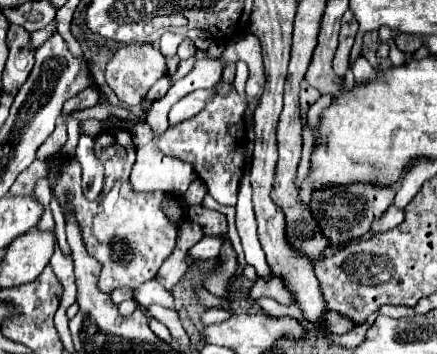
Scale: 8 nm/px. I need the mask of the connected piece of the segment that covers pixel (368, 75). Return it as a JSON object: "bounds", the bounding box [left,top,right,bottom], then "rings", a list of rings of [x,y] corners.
{"bounds":[352,56,376,84],"rings":[[[360,56],[356,60],[356,64],[352,64],[352,70],[354,70],[354,78],[356,78],[356,84],[362,84],[362,82],[372,82],[376,78],[376,70],[370,66],[370,62]]]}

